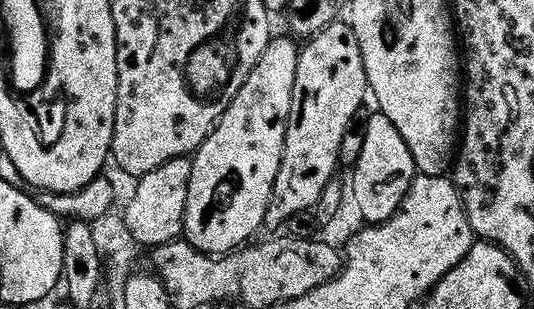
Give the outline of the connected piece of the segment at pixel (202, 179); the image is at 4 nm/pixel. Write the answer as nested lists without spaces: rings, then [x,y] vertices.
[[[272,38],[265,53],[261,53],[261,61],[257,61],[253,73],[249,73],[245,85],[241,85],[237,97],[220,117],[211,136],[200,145],[191,159],[193,177],[189,181],[189,201],[183,218],[183,235],[186,243],[206,255],[218,257],[240,250],[248,241],[254,240],[251,238],[258,233],[259,226],[267,223],[271,194],[275,188],[277,173],[281,169],[301,50],[300,44],[294,38],[286,38]]]

